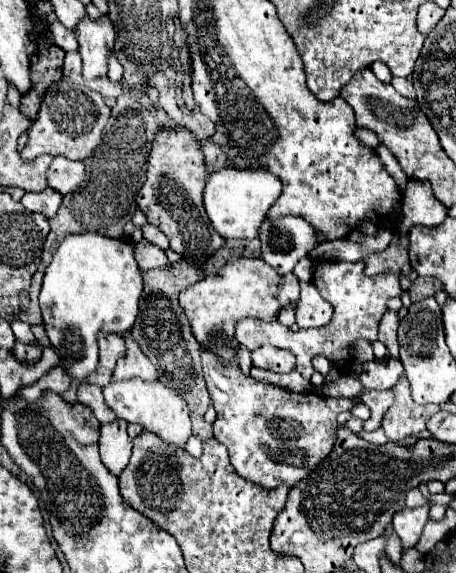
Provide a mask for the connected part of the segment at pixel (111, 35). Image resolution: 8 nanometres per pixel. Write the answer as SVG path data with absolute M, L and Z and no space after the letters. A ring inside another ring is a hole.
M85 16L77 24L75 34L79 40L79 52L83 56L83 76L91 80L107 74L107 56L115 40L115 28L109 16L101 16L97 20Z

